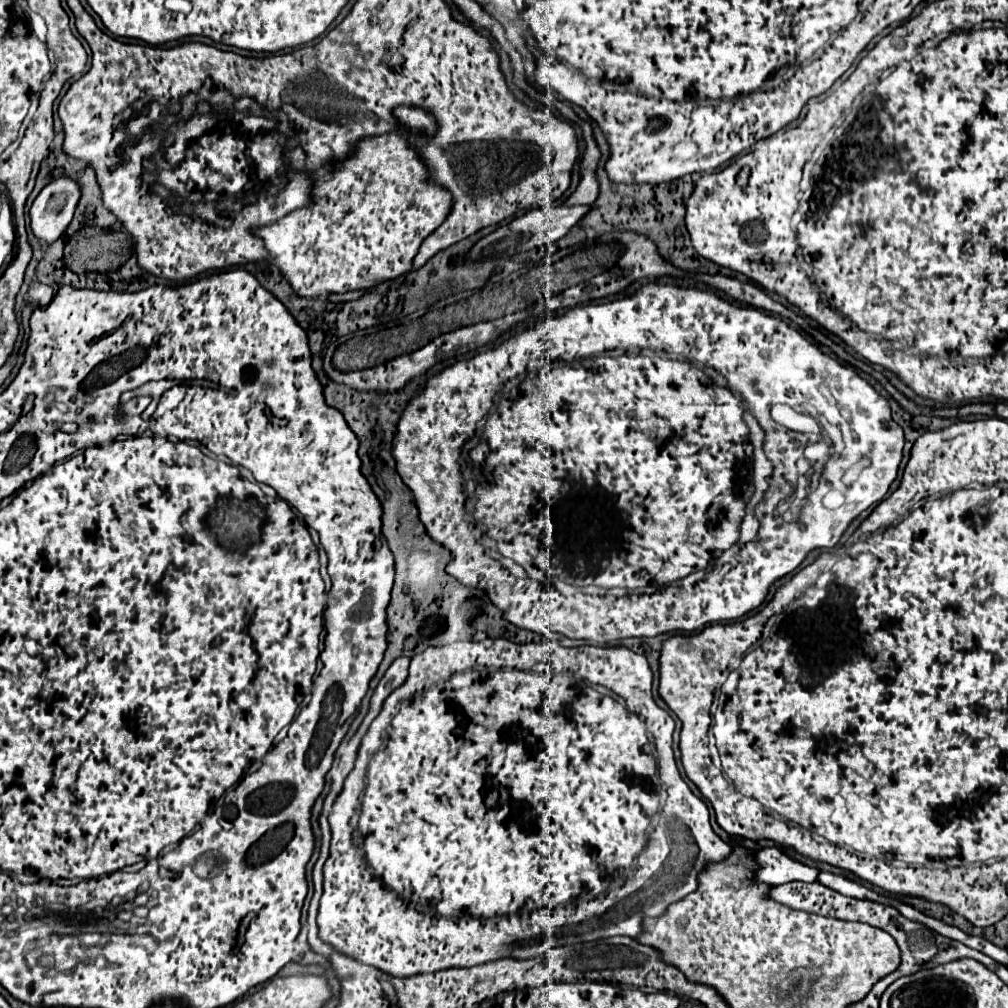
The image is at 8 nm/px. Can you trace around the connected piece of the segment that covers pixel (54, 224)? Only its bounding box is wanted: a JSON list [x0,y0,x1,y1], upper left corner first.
[29,178,79,244]

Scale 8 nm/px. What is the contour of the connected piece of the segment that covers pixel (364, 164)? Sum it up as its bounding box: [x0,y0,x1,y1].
[255,134,451,298]

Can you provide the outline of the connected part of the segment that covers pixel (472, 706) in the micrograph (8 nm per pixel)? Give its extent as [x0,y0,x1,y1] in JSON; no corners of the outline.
[317,638,733,978]

